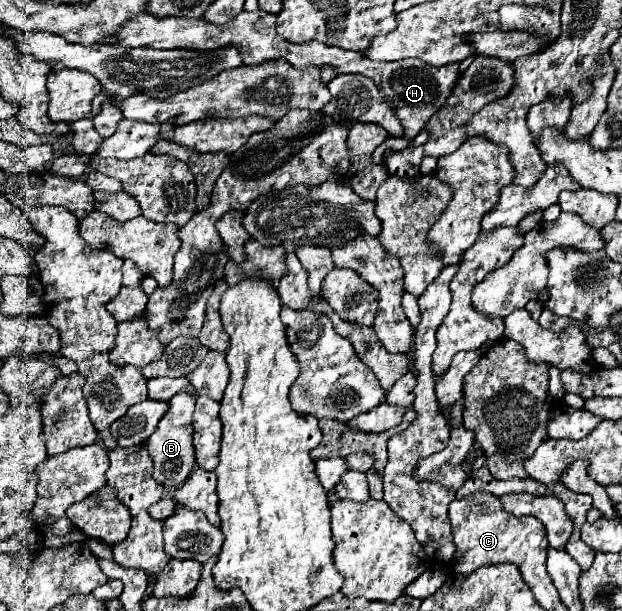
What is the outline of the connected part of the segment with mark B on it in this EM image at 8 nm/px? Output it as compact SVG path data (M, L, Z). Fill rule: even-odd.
M187 392L175 394L175 398L169 400L171 408L163 420L159 420L159 428L155 434L149 436L145 442L147 450L151 452L153 460L153 478L167 486L167 488L179 488L191 474L195 464L195 448L193 448L193 408L195 408L195 396Z

